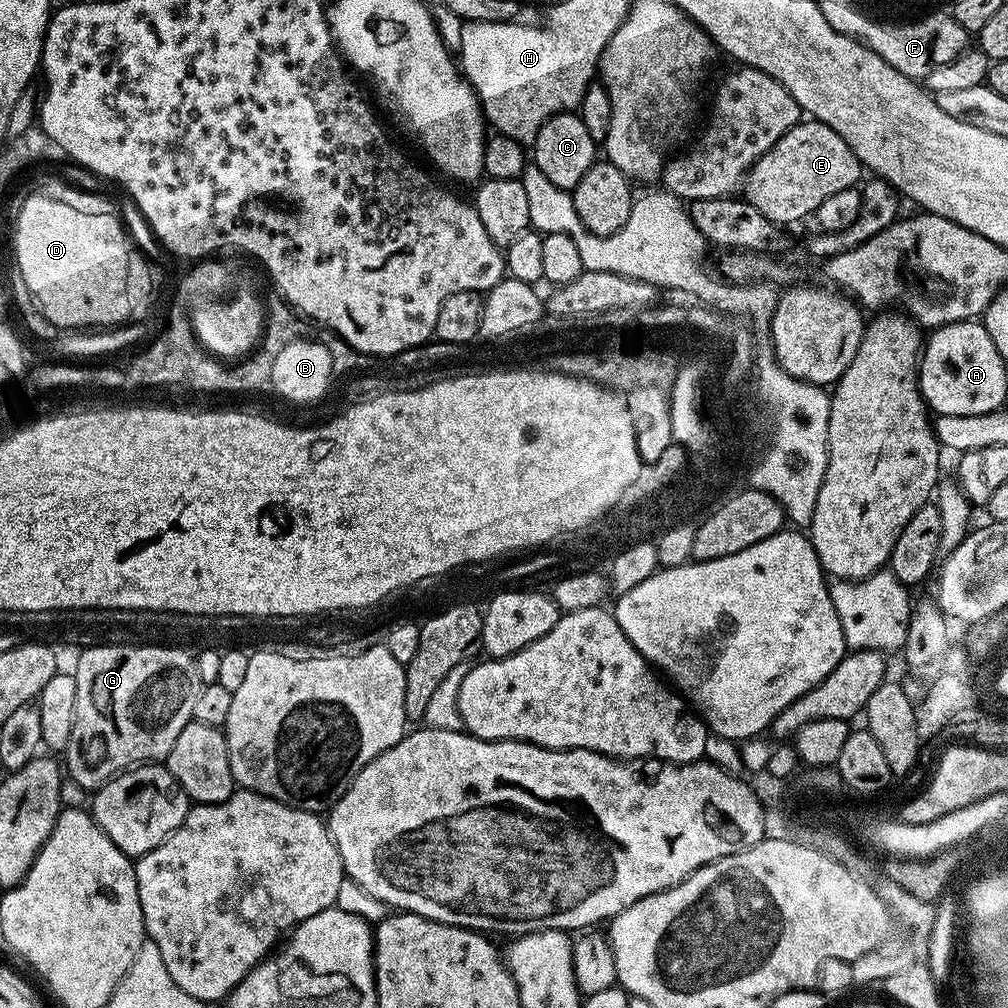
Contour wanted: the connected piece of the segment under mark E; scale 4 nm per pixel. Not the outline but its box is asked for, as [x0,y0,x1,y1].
[742,118,862,226]

